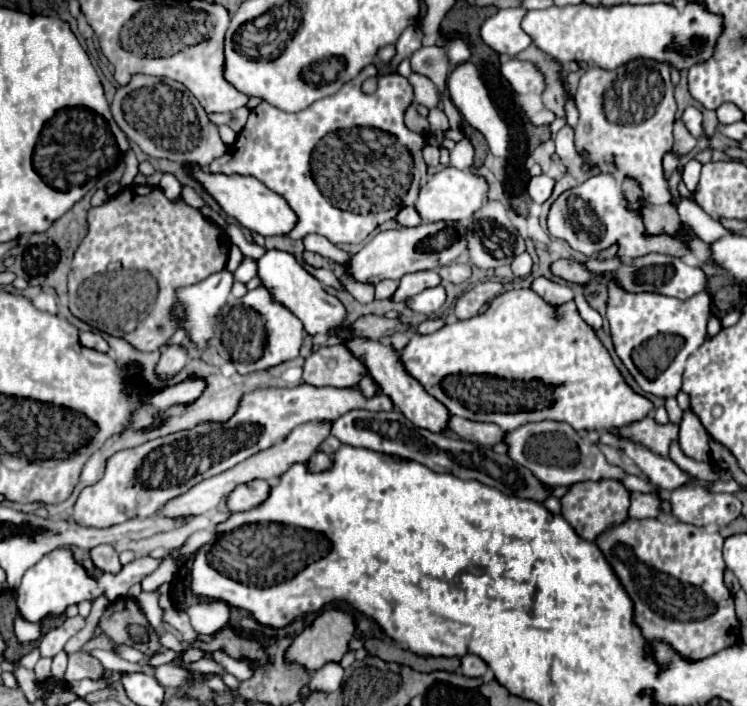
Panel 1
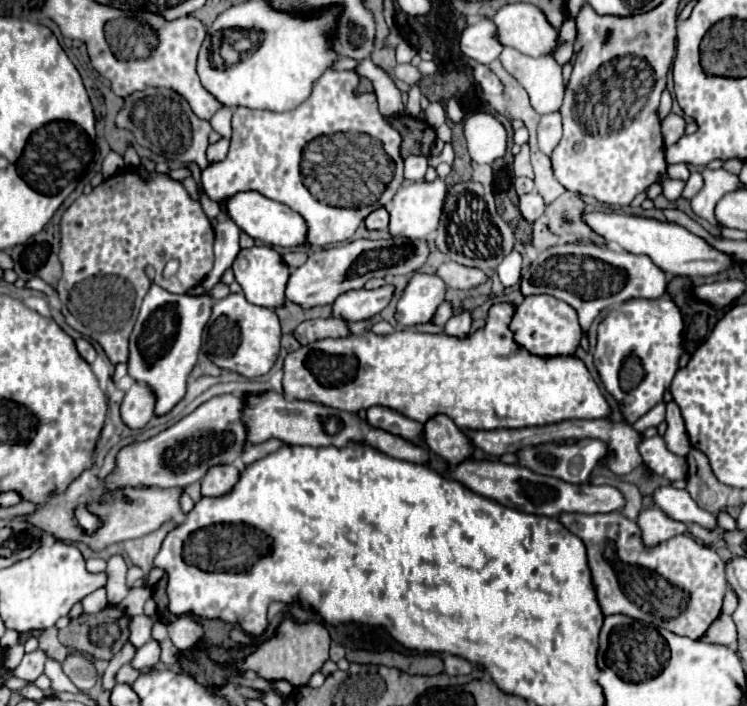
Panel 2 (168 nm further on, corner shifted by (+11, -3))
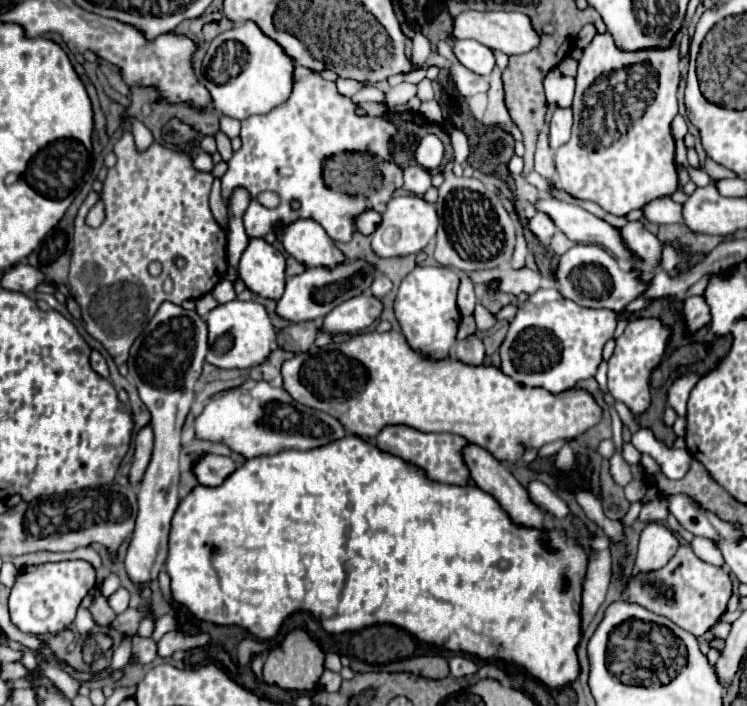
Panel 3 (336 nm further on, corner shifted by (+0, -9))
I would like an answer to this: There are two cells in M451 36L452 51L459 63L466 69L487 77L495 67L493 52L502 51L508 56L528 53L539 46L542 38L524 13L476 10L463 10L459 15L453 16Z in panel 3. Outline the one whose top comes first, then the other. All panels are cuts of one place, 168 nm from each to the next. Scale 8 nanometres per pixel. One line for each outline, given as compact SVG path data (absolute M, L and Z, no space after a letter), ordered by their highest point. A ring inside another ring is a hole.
M463 10L459 15L453 16L452 40L472 39L489 49L502 51L505 55L520 55L528 53L539 46L541 36L535 31L535 26L524 13L509 11Z
M472 39L452 40L451 46L462 66L480 76L490 76L495 67L493 50Z

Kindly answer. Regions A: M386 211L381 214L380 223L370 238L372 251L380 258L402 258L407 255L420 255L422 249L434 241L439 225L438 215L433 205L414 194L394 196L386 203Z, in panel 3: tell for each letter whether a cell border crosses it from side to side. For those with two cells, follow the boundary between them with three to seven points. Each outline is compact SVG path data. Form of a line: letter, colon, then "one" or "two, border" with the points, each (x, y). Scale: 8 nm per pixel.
A: one

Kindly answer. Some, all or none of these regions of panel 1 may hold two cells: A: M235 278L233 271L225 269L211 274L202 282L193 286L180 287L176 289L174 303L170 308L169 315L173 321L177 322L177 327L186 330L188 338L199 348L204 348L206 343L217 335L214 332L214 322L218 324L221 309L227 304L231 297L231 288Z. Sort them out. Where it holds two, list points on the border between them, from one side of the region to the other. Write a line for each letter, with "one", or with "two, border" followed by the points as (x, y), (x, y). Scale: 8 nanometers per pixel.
A: one

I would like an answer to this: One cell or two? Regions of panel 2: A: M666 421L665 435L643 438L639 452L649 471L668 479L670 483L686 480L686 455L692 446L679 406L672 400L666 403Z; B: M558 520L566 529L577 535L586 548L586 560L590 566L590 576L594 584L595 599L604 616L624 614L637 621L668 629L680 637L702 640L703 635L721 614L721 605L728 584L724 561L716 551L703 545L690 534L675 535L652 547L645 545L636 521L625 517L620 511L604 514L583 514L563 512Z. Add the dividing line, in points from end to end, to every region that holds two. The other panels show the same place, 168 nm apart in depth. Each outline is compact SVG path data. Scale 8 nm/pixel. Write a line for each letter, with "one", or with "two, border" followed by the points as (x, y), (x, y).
A: two, border (662, 436), (668, 450), (678, 456), (685, 457)
B: one

